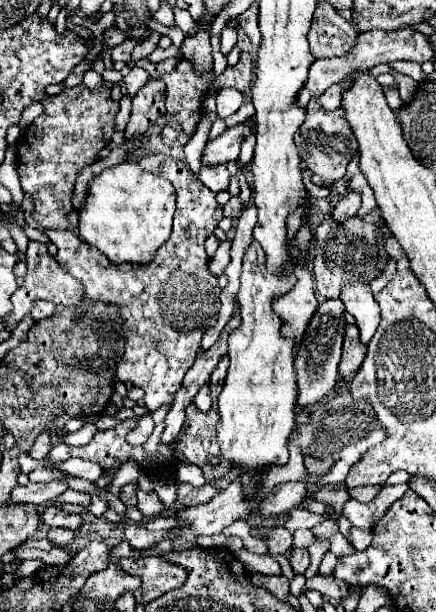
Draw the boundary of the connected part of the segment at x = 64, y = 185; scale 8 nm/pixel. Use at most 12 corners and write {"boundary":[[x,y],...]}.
{"boundary":[[83,83],[45,95],[17,139],[31,217],[67,229],[79,169],[119,103]]}

